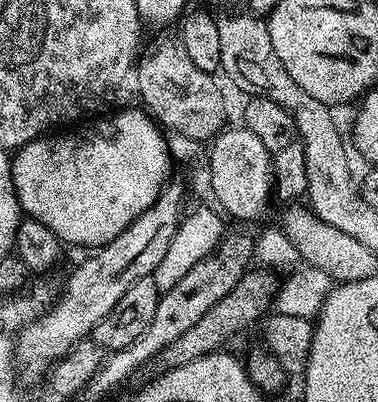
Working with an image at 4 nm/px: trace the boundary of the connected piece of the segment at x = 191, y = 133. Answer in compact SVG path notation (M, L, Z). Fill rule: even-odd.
M174 35L157 41L151 52L146 52L142 53L134 69L133 80L135 76L139 96L143 99L142 107L156 125L168 133L196 142L207 142L218 136L224 127L223 92L215 81L216 77L205 70L197 70L185 46Z

